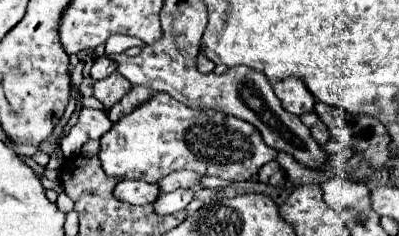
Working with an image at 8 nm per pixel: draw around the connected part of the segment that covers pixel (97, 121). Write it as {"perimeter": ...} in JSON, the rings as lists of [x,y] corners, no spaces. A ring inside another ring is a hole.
{"perimeter":[[[83,108],[79,112],[79,120],[77,124],[69,130],[69,134],[61,140],[61,150],[65,158],[71,156],[79,156],[81,146],[91,140],[91,138],[101,138],[109,128],[113,126],[113,122],[107,118],[107,114],[103,110],[95,110],[95,108]]]}

